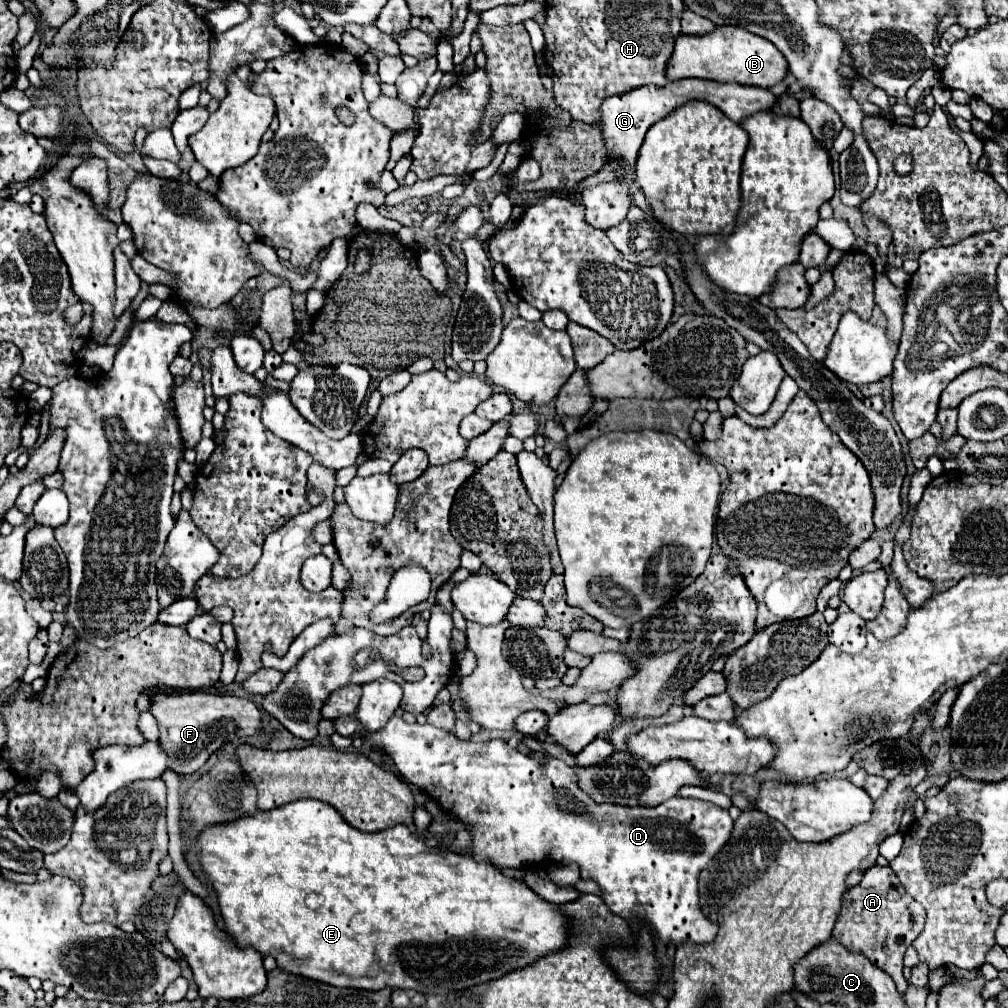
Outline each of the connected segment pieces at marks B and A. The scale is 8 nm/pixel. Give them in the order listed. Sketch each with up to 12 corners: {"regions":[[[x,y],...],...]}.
{"regions":[[[734,26],[680,34],[668,80],[776,86],[788,64]],[[890,866],[844,896],[832,940],[904,994],[906,948],[926,912]]]}

